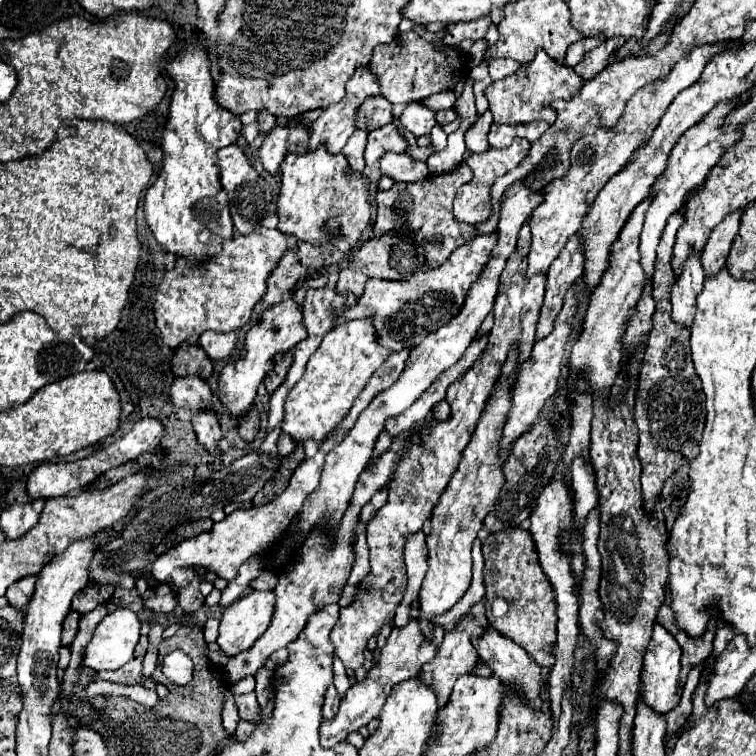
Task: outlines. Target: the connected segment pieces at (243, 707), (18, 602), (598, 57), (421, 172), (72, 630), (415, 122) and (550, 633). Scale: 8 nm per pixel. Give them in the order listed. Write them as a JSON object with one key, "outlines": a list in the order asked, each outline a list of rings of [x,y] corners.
{"outlines":[[[[244,693],[244,695],[234,695],[238,713],[242,719],[246,721],[258,721],[258,703],[256,703],[256,695],[254,693]]],[[[30,575],[30,577],[22,577],[20,581],[12,583],[6,591],[6,597],[10,601],[10,605],[14,607],[26,607],[28,601],[32,599],[32,593],[34,593],[34,587],[36,587],[36,577]]],[[[610,37],[610,39],[606,39],[600,47],[592,49],[592,51],[574,67],[574,71],[580,73],[586,81],[592,79],[592,77],[596,77],[596,75],[606,67],[608,57],[612,55],[614,47],[618,47],[622,41],[624,41],[622,37]]],[[[386,153],[380,159],[380,169],[384,175],[392,177],[394,181],[424,181],[430,175],[428,165],[412,159],[408,153]]],[[[70,611],[68,617],[64,619],[64,629],[62,629],[62,645],[70,647],[70,643],[74,641],[76,633],[78,633],[78,621],[80,621],[80,613]]],[[[412,103],[410,107],[406,107],[406,111],[400,115],[400,123],[414,135],[414,137],[420,137],[420,135],[430,135],[432,127],[436,125],[436,117],[434,117],[434,111],[422,107],[422,105],[416,105]]],[[[504,529],[504,533],[490,533],[482,547],[484,553],[484,585],[486,585],[486,615],[490,625],[500,631],[504,637],[510,637],[514,643],[524,647],[530,657],[536,659],[538,665],[550,669],[552,655],[550,649],[556,641],[556,595],[554,589],[546,577],[546,573],[540,567],[536,545],[532,541],[532,535],[528,529]]]]}

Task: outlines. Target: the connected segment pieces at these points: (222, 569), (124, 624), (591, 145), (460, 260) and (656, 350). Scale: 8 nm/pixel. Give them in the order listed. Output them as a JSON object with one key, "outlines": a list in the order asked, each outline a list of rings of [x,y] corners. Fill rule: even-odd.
{"outlines":[[[[342,435],[330,439],[330,441],[324,441],[320,451],[312,457],[312,459],[306,459],[302,461],[286,491],[272,503],[268,505],[260,505],[260,507],[250,507],[250,509],[238,509],[230,515],[226,515],[224,521],[220,523],[214,523],[212,531],[208,533],[202,533],[198,537],[192,537],[184,543],[180,543],[178,547],[172,547],[170,551],[166,551],[164,555],[160,555],[156,561],[150,563],[150,575],[160,581],[160,583],[166,583],[166,579],[172,577],[174,571],[180,571],[180,569],[198,569],[198,567],[204,567],[206,571],[214,571],[218,577],[222,579],[234,579],[238,575],[238,567],[252,555],[256,553],[264,553],[268,549],[268,545],[272,547],[288,529],[290,521],[294,519],[294,515],[300,511],[300,507],[304,505],[304,501],[308,499],[310,493],[316,491],[316,487],[320,485],[320,473],[324,469],[324,457],[326,453],[342,439]]],[[[116,609],[96,627],[84,651],[84,667],[106,671],[120,669],[134,657],[142,621],[132,609]]],[[[722,41],[722,43],[710,43],[710,45],[700,45],[700,47],[692,49],[692,53],[688,57],[684,57],[684,59],[680,59],[680,63],[676,63],[676,69],[672,69],[668,73],[668,77],[642,87],[626,103],[626,111],[614,129],[602,127],[592,137],[584,135],[582,139],[576,141],[576,145],[570,151],[572,167],[570,167],[568,175],[562,179],[554,179],[546,185],[544,201],[532,213],[534,219],[530,223],[532,247],[530,247],[530,257],[528,257],[530,259],[528,277],[548,271],[550,263],[558,257],[558,253],[566,245],[566,241],[582,227],[582,221],[588,215],[588,209],[592,209],[592,201],[596,201],[596,193],[600,193],[600,189],[610,181],[610,177],[616,175],[626,165],[626,161],[638,149],[638,145],[644,139],[648,139],[648,135],[652,135],[652,129],[656,129],[660,117],[664,115],[668,105],[674,101],[674,97],[680,91],[694,85],[700,79],[708,61],[712,61],[714,55],[718,55],[726,49],[736,49],[736,43]]],[[[496,231],[488,235],[476,235],[472,241],[454,249],[448,261],[440,265],[438,269],[420,271],[408,281],[370,279],[358,303],[354,307],[340,309],[338,323],[360,319],[360,317],[374,317],[374,325],[380,335],[378,343],[382,343],[390,351],[416,347],[418,343],[424,341],[428,333],[434,333],[436,329],[452,321],[456,313],[460,313],[460,309],[464,307],[468,289],[480,279],[480,273],[484,271],[484,265],[488,263],[488,257],[494,245],[496,245]]],[[[674,213],[668,219],[668,225],[662,233],[658,245],[658,259],[656,259],[656,273],[654,273],[654,327],[646,345],[644,359],[640,363],[640,377],[638,377],[638,391],[636,391],[636,407],[634,407],[634,421],[638,425],[638,457],[642,461],[642,497],[644,497],[644,511],[650,515],[654,505],[660,499],[664,489],[664,481],[684,465],[684,459],[694,459],[698,453],[700,437],[704,431],[704,393],[700,379],[694,371],[694,363],[690,357],[690,329],[676,325],[670,319],[672,301],[668,301],[672,291],[672,281],[676,275],[670,267],[672,259],[672,245],[676,239],[676,231],[682,225],[684,217]]]]}

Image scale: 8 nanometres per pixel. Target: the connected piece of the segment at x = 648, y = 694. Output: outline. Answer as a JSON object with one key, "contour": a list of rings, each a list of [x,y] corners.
{"contour":[[[654,625],[654,633],[652,639],[648,643],[648,651],[644,655],[644,669],[642,669],[642,697],[644,703],[650,705],[652,709],[656,709],[658,713],[668,713],[672,711],[678,703],[678,673],[680,673],[680,653],[682,647],[678,645],[678,641],[662,627],[662,625]]]}

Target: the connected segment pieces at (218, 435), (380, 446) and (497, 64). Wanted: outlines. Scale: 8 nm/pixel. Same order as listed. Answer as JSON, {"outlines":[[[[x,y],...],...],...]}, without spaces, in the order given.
{"outlines":[[[[208,411],[206,415],[196,415],[192,417],[192,425],[194,425],[194,431],[196,431],[196,437],[198,441],[202,443],[202,447],[210,453],[210,455],[218,455],[220,453],[220,447],[218,443],[222,441],[222,429],[220,429],[220,423],[218,423],[218,417]]],[[[383,431],[378,437],[372,457],[370,458],[370,461],[368,461],[367,466],[374,463],[374,461],[377,461],[378,457],[380,457],[382,453],[386,452],[390,448],[391,443],[392,438],[390,438],[390,436]]],[[[498,59],[498,61],[490,61],[490,79],[492,81],[500,81],[504,77],[510,77],[512,73],[516,73],[516,69],[520,69],[522,63],[512,61],[512,59]]]]}

